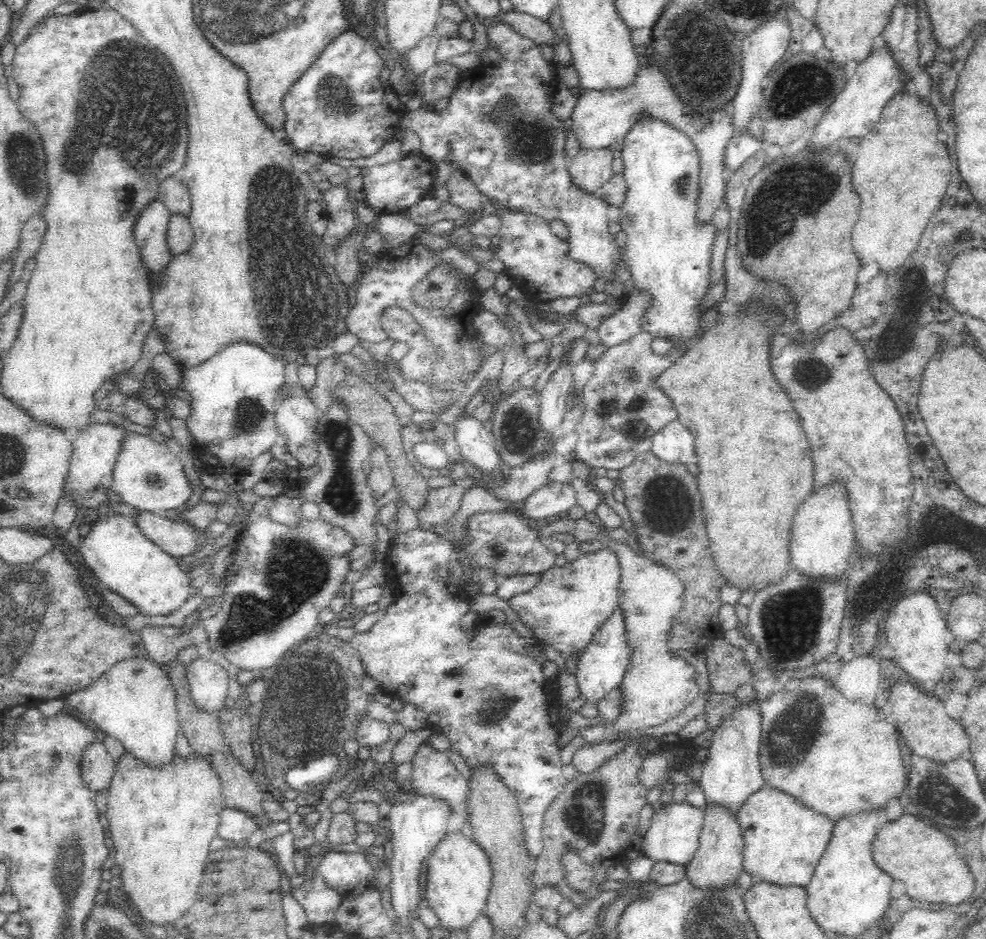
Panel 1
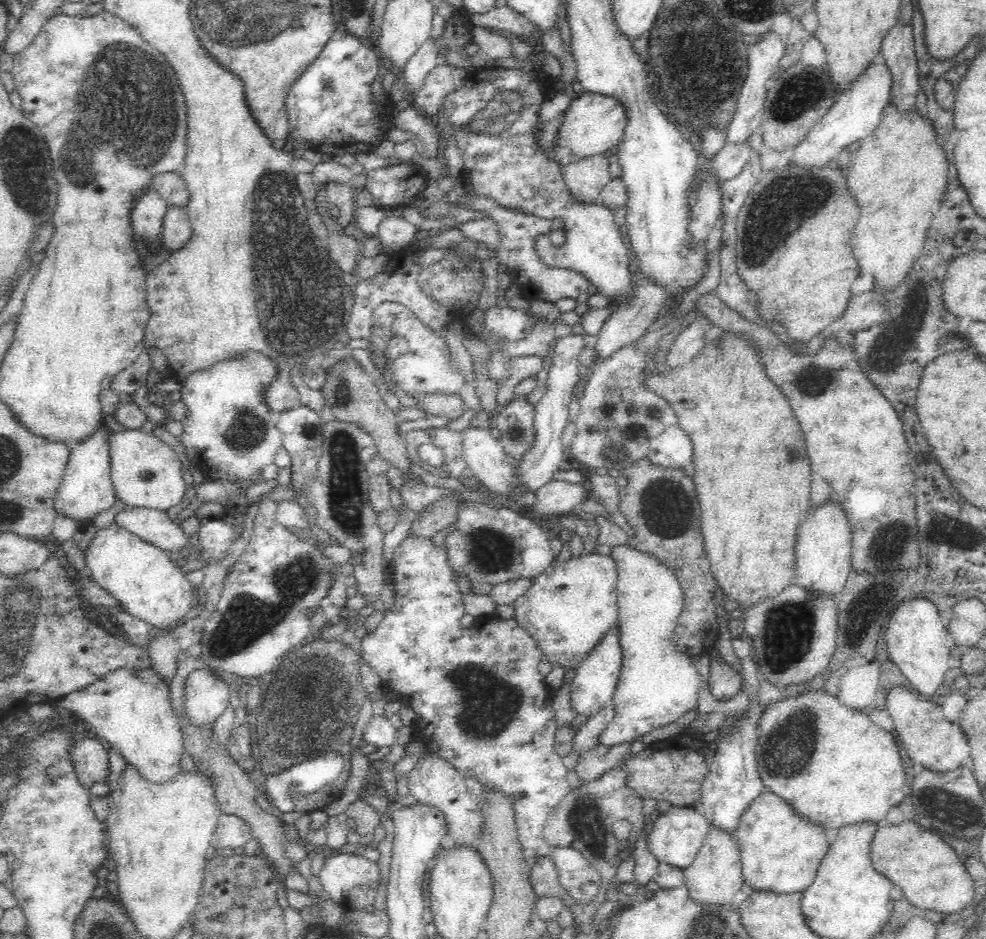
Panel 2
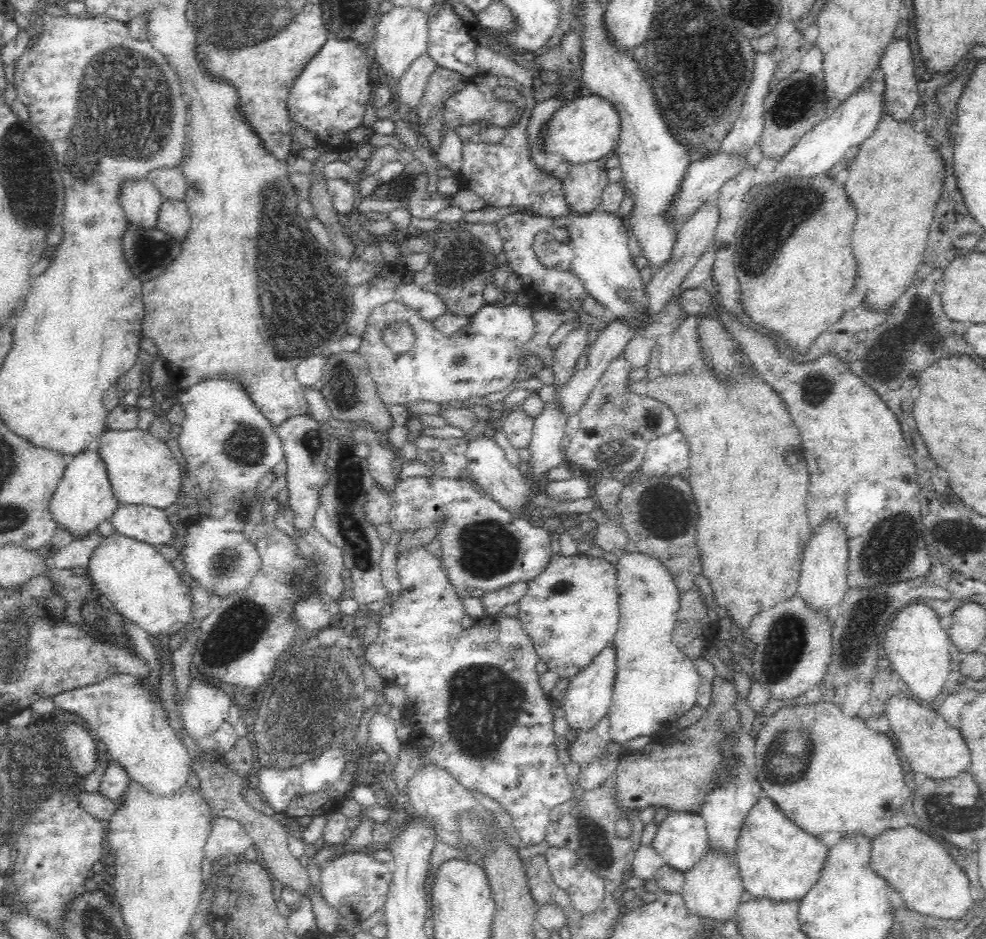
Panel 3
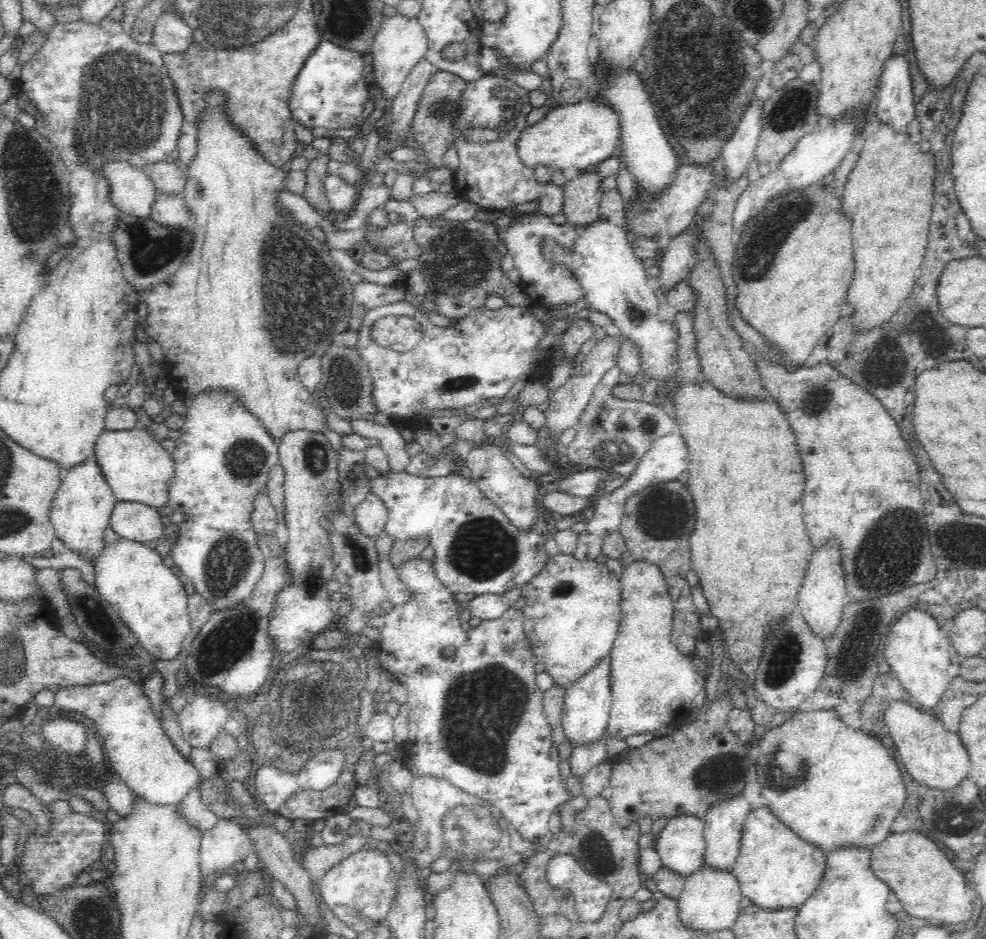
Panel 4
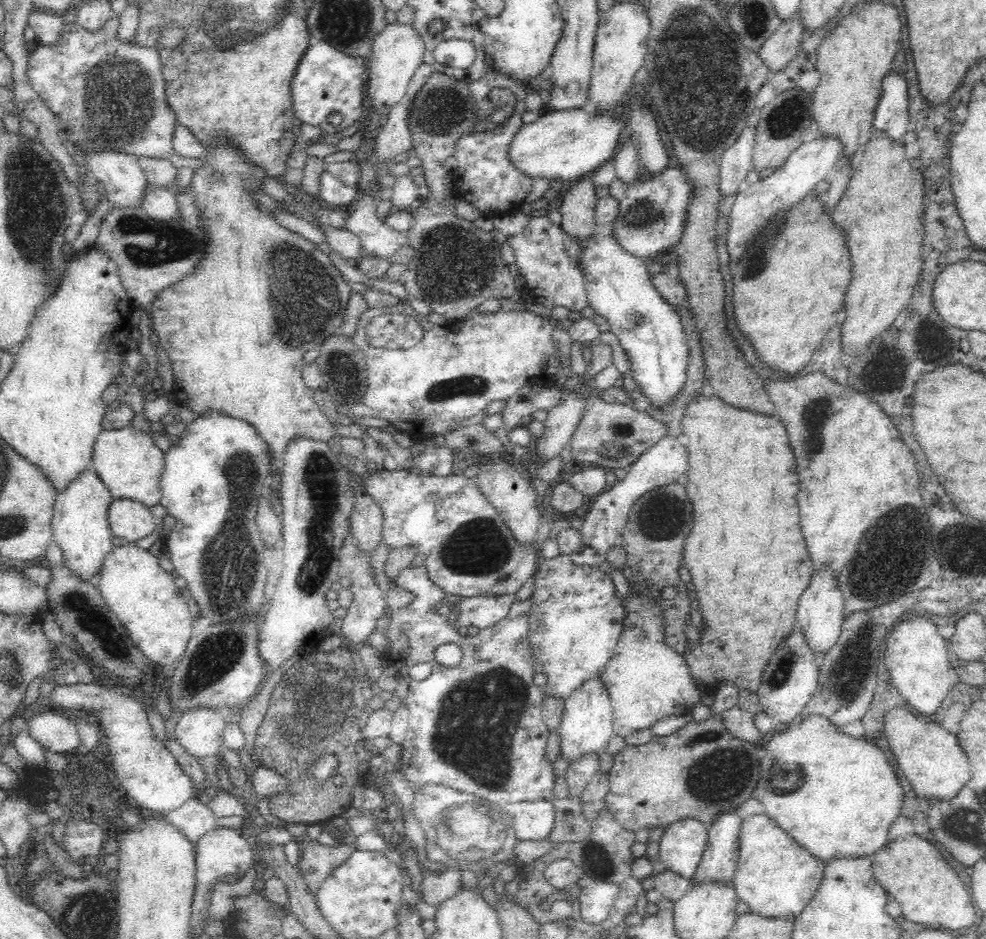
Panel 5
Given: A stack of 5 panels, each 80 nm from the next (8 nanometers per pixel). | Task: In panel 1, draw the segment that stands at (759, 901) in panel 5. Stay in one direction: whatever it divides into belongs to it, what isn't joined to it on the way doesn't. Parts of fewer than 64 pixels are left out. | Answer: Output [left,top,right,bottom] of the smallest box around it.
[736,784,834,886]

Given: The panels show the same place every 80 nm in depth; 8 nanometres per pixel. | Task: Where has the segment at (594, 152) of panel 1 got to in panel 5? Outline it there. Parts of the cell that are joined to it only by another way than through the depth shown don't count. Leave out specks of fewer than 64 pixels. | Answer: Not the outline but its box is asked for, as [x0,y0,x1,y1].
[558,174,598,241]

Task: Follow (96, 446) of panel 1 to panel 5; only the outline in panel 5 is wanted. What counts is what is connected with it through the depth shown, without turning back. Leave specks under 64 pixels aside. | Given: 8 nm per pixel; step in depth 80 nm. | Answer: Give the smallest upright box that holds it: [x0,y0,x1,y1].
[51,465,114,582]

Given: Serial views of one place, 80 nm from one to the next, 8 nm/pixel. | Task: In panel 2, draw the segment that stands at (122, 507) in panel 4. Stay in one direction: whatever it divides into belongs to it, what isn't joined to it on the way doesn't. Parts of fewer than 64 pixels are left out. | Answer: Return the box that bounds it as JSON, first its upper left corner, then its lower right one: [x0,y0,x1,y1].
[115,507,188,555]

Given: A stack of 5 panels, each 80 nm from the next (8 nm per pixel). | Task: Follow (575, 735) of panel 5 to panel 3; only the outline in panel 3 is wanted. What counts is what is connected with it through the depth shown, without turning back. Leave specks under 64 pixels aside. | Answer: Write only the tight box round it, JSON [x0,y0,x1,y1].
[561,640,618,732]

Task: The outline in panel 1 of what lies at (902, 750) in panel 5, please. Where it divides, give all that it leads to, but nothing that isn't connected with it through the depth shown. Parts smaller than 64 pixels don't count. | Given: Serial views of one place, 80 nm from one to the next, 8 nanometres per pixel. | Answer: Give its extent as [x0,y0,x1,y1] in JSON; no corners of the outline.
[888,680,969,760]

